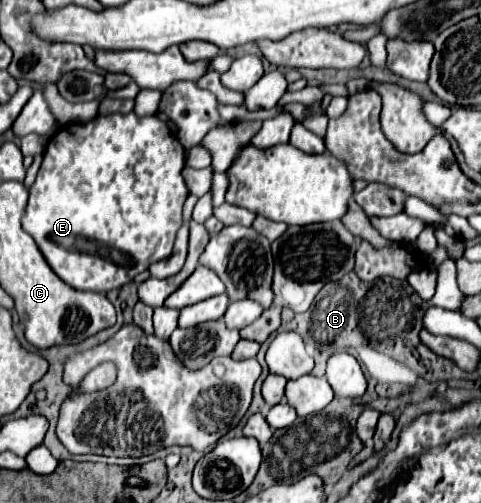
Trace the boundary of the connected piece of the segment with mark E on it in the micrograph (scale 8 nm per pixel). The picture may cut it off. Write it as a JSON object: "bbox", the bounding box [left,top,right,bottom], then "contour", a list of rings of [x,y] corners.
{"bbox":[23,112,187,292],"contour":[[[135,112],[131,114],[111,114],[111,116],[97,116],[91,122],[85,124],[67,124],[63,126],[47,144],[47,150],[43,154],[43,164],[39,168],[37,180],[29,190],[29,204],[27,204],[27,214],[23,218],[23,230],[35,240],[39,246],[41,254],[49,262],[51,270],[69,286],[75,290],[91,290],[91,292],[109,292],[115,288],[121,288],[123,284],[131,282],[137,274],[145,272],[153,262],[159,262],[167,256],[171,256],[175,234],[181,228],[181,212],[183,212],[183,202],[187,198],[187,186],[181,176],[181,170],[185,166],[185,150],[179,144],[179,140],[169,132],[167,122],[163,122],[157,116],[143,116],[137,118]]]}

